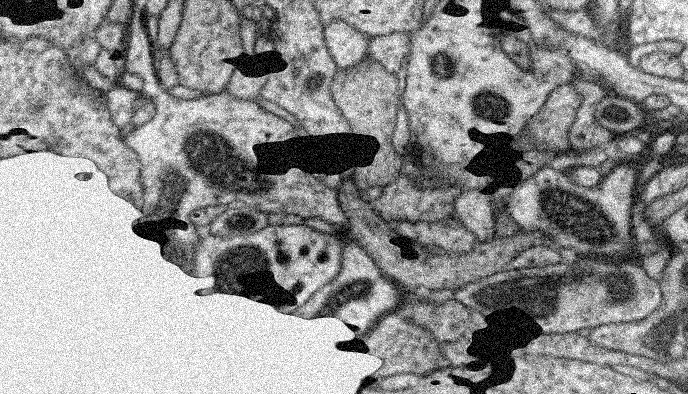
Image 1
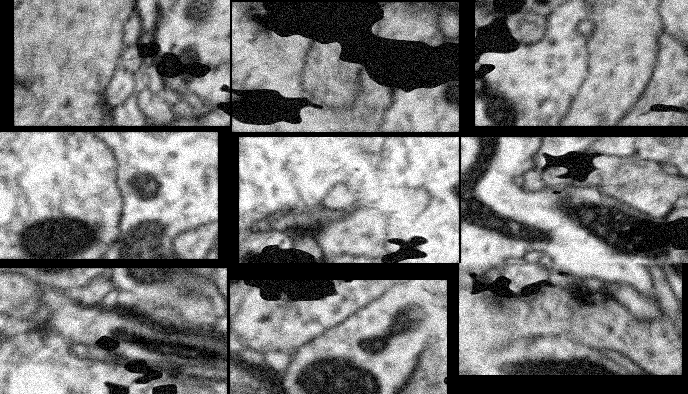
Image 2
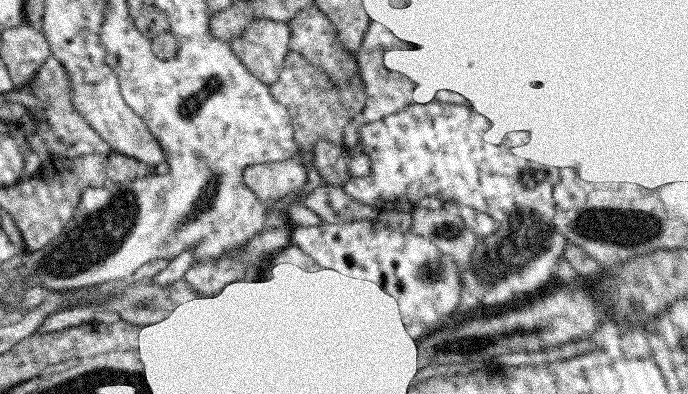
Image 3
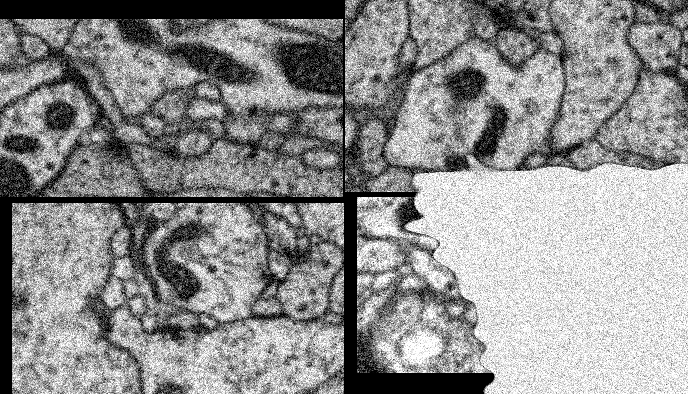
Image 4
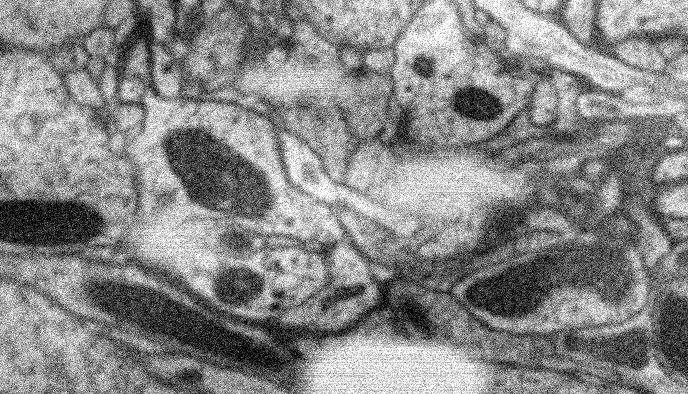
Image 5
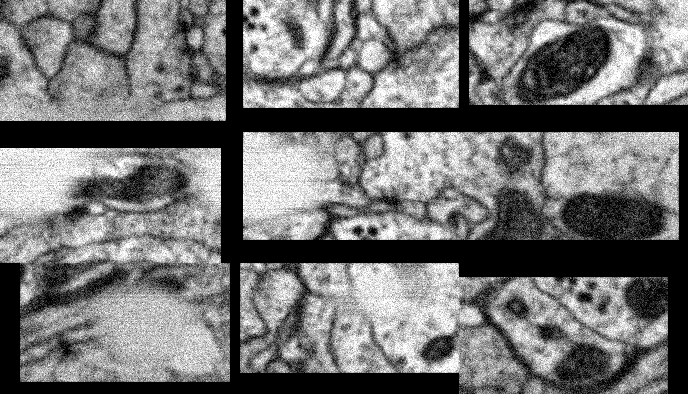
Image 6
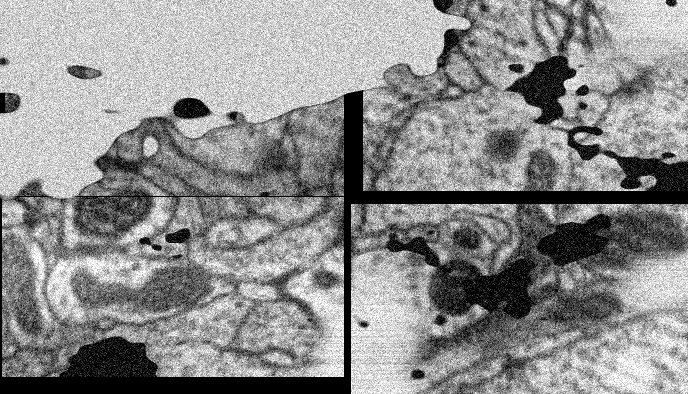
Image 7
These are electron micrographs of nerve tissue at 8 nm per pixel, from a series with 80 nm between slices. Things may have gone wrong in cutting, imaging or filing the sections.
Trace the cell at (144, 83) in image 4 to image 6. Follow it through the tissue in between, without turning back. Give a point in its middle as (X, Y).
(456, 348)

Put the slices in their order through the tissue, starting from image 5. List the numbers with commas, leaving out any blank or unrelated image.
5, 1, 7, 6, 3, 2, 4

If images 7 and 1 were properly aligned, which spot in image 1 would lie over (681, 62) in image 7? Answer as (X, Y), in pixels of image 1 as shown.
(35, 52)

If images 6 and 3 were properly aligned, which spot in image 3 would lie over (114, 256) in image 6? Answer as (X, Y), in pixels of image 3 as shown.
(125, 366)

